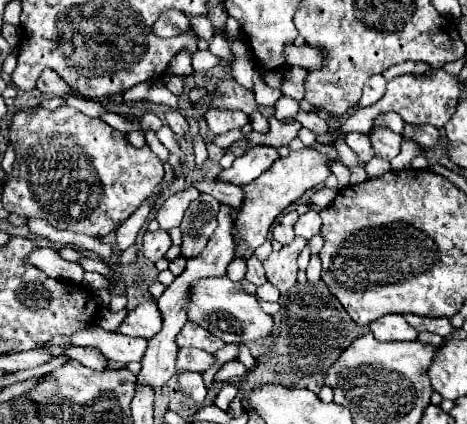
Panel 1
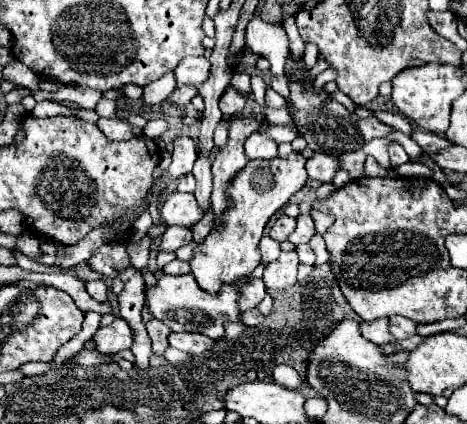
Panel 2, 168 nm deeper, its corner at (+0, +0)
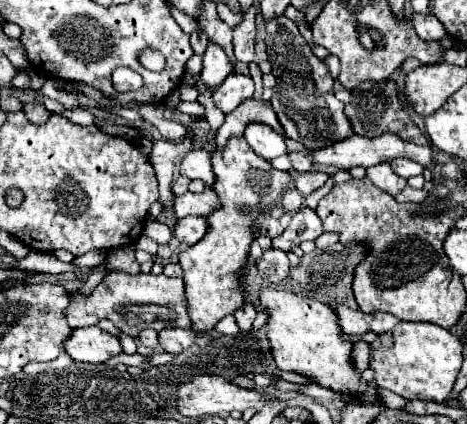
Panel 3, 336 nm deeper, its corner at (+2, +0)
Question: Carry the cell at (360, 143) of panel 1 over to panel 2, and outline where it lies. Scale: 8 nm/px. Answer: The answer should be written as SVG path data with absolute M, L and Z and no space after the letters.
M372 156L366 158L364 174L366 174L366 176L372 176L372 178L376 178L376 176L382 176L382 178L384 178L384 176L398 176L396 170L392 170L392 168L382 168L382 166L376 162L376 158L372 158Z

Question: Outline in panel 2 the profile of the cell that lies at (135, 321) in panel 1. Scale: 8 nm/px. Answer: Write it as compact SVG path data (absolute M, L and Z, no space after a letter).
M116 318L110 326L98 328L98 332L92 336L94 350L100 354L116 354L122 350L130 350L132 346L132 330L130 326L122 320Z

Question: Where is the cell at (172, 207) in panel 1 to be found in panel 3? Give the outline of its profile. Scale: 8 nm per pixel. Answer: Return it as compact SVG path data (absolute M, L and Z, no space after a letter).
M206 188L202 194L192 194L186 192L182 196L174 198L174 216L184 218L184 216L208 216L210 210L218 208L218 200L214 200L214 192Z

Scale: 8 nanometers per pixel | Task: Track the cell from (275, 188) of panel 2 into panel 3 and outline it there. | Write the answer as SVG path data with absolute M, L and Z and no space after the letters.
M244 138L230 140L222 152L212 154L212 172L216 176L212 184L212 192L218 196L220 208L210 212L208 216L208 230L200 242L190 246L188 250L180 252L180 266L184 270L184 286L186 286L186 300L190 304L190 318L194 324L194 332L210 332L218 320L222 320L226 314L232 314L236 308L244 304L244 278L240 284L238 274L244 276L244 268L248 266L248 254L250 254L250 244L256 238L258 232L258 218L272 208L272 204L290 188L292 176L290 172L276 170L268 160L260 158Z

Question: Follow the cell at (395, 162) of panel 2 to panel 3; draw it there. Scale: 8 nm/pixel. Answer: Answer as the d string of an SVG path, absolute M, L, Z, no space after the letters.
M394 158L392 162L392 170L402 176L402 178L410 178L410 176L416 176L416 174L422 174L422 166L414 160L406 160L406 158Z

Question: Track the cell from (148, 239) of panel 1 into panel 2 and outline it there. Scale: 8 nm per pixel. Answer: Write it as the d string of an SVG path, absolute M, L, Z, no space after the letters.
M168 226L166 232L160 238L160 250L178 250L180 246L186 246L194 242L192 238L192 230L190 228L180 228L180 226Z

